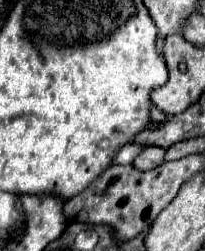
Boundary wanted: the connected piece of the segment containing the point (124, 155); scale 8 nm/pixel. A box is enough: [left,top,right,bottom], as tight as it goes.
[113,144,147,164]

